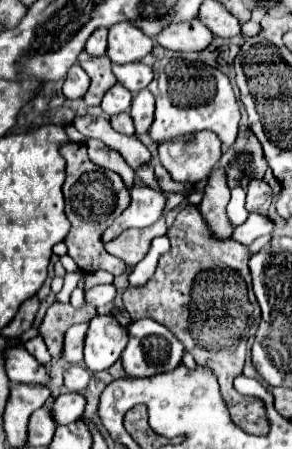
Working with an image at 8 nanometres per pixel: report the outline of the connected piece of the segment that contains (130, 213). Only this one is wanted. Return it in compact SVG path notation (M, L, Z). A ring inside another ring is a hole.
M136 181L134 185L128 187L128 193L130 193L130 205L118 217L118 225L110 225L110 229L106 229L106 233L102 235L104 243L112 241L112 237L118 237L124 229L152 225L154 221L160 219L160 215L164 211L166 197L162 193L146 187L144 183Z

